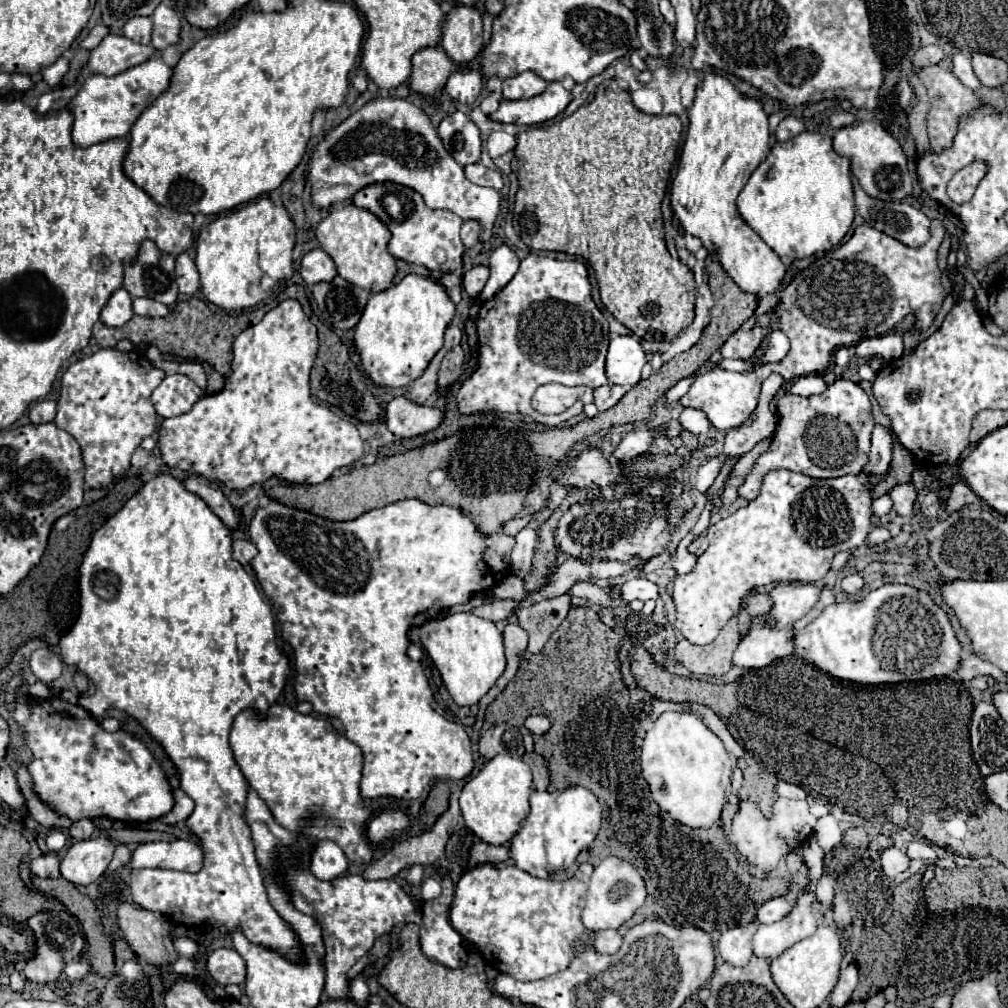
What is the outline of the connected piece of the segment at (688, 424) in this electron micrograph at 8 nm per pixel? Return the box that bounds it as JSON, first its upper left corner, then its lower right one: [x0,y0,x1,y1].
[679,408,711,436]

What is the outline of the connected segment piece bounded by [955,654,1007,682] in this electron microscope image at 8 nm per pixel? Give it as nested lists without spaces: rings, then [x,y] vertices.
[[[975,654],[963,658],[963,660],[959,662],[959,668],[955,670],[955,674],[957,674],[959,680],[965,680],[965,682],[969,682],[971,678],[975,678],[975,676],[979,676],[979,674],[993,676],[997,682],[1005,682],[1005,680],[1007,680],[1007,676],[1005,676],[997,666],[991,666],[991,662],[985,662],[985,660],[981,660],[979,656],[975,656]]]

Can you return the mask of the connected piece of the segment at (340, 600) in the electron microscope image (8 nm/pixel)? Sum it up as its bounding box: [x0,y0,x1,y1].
[249,498,515,800]

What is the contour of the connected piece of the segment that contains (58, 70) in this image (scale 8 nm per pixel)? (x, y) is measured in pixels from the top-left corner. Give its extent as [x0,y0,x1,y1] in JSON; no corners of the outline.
[43,56,69,86]

